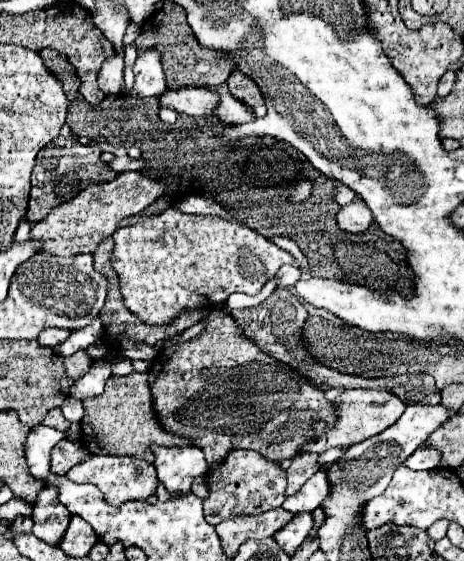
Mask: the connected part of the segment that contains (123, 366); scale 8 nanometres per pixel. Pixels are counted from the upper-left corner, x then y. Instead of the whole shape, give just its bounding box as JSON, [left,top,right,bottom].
[111,358,133,376]

